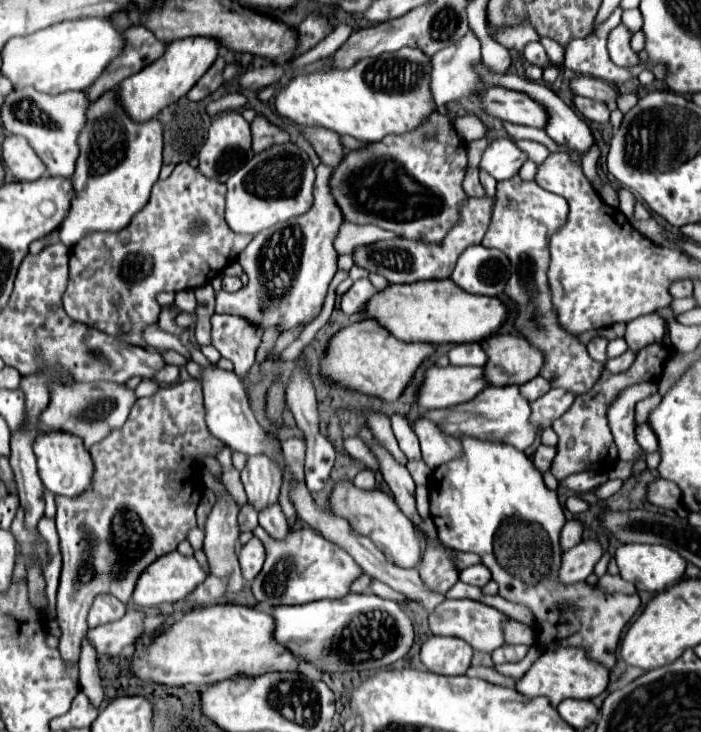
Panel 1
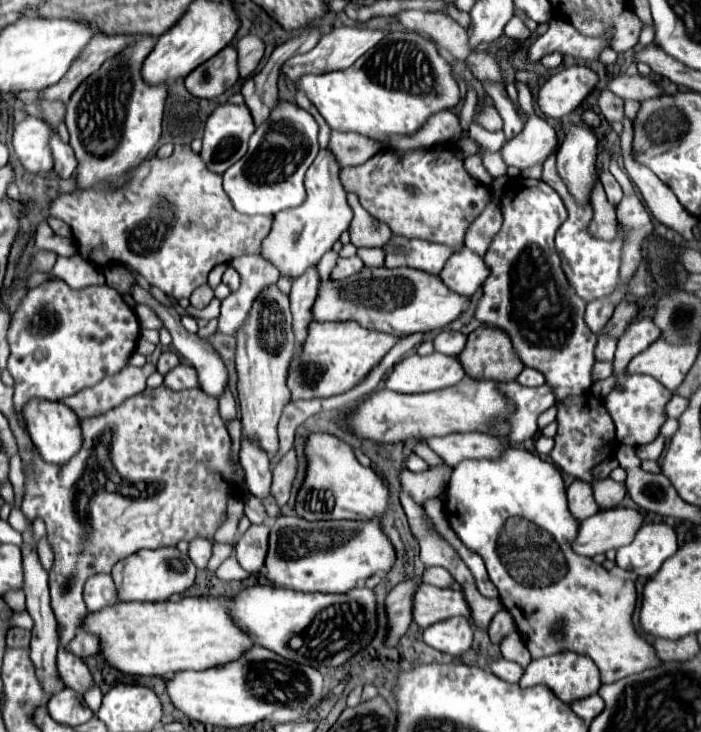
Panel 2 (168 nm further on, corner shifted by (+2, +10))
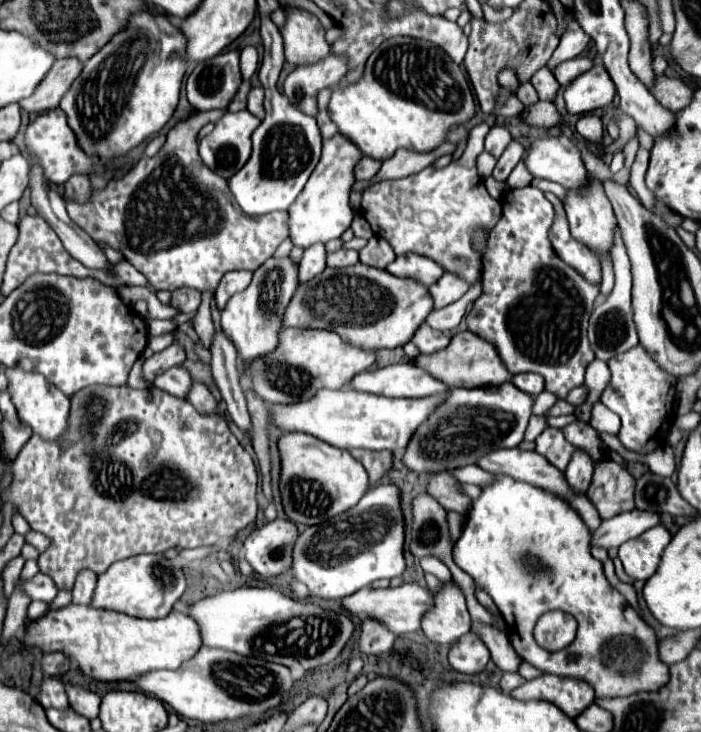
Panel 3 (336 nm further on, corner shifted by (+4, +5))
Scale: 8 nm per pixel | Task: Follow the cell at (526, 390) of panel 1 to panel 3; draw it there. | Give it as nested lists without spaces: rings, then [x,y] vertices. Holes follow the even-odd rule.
[[[520,373],[520,375],[514,375],[512,383],[520,391],[524,391],[524,393],[528,393],[532,397],[536,397],[538,393],[544,391],[544,379],[538,373]]]

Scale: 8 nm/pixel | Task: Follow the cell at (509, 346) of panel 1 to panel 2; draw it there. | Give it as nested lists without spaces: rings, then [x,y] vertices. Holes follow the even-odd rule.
[[[482,324],[480,328],[468,334],[468,346],[464,348],[464,354],[460,354],[460,360],[464,362],[466,376],[476,378],[476,380],[492,378],[496,382],[512,382],[518,378],[518,374],[524,368],[518,352],[512,346],[510,336],[502,328],[492,326],[492,324]]]

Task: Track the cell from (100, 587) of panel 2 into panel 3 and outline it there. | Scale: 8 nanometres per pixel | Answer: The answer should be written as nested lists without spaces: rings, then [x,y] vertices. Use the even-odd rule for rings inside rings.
[[[82,569],[72,587],[72,603],[90,605],[94,587],[96,587],[96,573],[90,569]]]

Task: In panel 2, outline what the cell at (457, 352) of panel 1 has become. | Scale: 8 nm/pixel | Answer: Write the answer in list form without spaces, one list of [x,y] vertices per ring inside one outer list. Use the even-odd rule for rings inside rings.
[[[444,330],[434,338],[434,348],[440,354],[446,356],[460,356],[462,350],[466,346],[466,336],[462,332],[454,332],[454,330]]]

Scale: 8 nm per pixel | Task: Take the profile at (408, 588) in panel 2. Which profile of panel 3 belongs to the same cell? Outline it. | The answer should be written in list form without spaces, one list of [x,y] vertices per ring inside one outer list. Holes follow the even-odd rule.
[[[364,619],[362,621],[362,631],[358,637],[358,649],[364,655],[378,655],[378,653],[386,653],[392,649],[396,635],[390,633],[386,627],[382,627],[378,621],[374,619]]]

